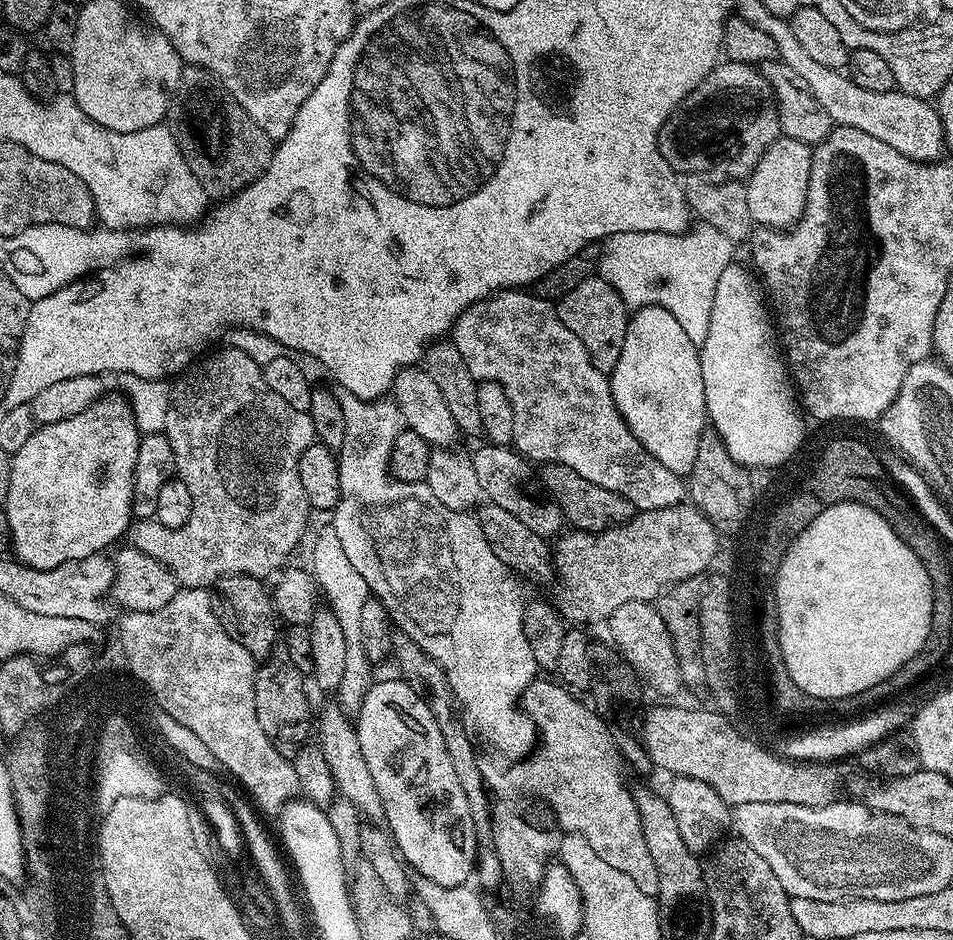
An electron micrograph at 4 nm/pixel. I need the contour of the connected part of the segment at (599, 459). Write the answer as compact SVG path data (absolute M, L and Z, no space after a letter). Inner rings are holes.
M505 290L487 296L456 319L450 342L458 354L462 354L477 382L498 382L498 386L506 390L506 398L510 398L510 406L514 406L512 444L525 461L541 460L540 464L544 466L568 466L594 485L628 499L641 512L669 508L685 499L685 477L674 470L666 470L666 466L662 466L662 462L658 462L658 458L650 455L642 442L634 438L614 402L609 377L590 362L590 354L586 354L586 346L578 342L578 337L562 326L562 318L558 318L553 301L544 300L528 290Z

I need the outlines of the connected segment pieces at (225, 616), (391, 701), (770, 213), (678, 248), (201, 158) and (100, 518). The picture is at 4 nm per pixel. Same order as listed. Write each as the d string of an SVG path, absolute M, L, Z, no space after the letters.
M230 574L216 581L212 598L212 608L222 622L226 634L230 634L230 638L234 638L238 646L246 646L256 662L267 660L278 644L278 617L276 609L272 607L269 589L266 584L264 588L264 584L265 581L258 576Z
M403 678L379 680L364 695L362 706L355 713L354 725L358 742L362 742L362 758L366 758L370 778L374 778L378 798L382 800L383 823L400 859L417 877L447 888L467 885L476 866L476 827L470 814L470 802L466 802L466 794L462 786L458 786L458 777L450 763L450 754L446 754L442 730L438 730L438 722L434 722L431 703Z
M781 135L780 139L769 144L766 151L761 154L760 161L756 163L744 184L746 202L757 225L787 230L800 221L806 206L812 150L811 144Z
M703 222L689 227L687 232L623 232L603 241L598 275L618 290L629 310L658 306L674 314L690 342L699 346L706 342L706 333L710 330L710 310L714 310L714 289L718 287L718 278L722 270L733 263L732 248L733 240L726 238L726 234L718 234L718 230Z
M184 66L180 69L180 85L172 96L172 105L168 107L166 123L171 128L176 145L182 150L194 178L202 186L209 201L219 202L235 196L243 188L256 181L267 170L272 161L274 141L242 110L242 106L221 86L220 81L203 68Z
M105 394L99 400L95 400L82 414L76 414L74 418L64 418L62 422L53 424L41 424L36 431L30 434L28 441L22 445L22 450L11 453L12 465L10 466L10 490L6 494L6 502L2 510L10 522L10 534L12 535L11 551L15 559L27 568L46 570L66 562L81 560L87 556L103 553L119 536L123 537L133 523L132 515L132 487L134 486L134 461L138 459L138 446L140 445L141 432L136 426L136 419L132 413L132 405L123 395L111 396Z

